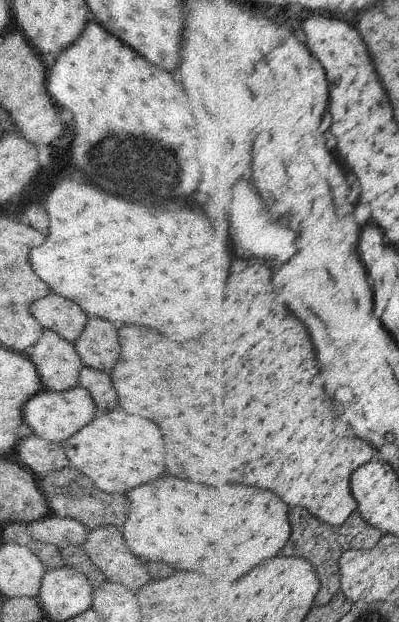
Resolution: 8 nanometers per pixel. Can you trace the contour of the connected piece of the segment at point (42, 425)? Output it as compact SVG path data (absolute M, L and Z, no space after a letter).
M77 386L67 391L49 392L41 390L23 405L22 417L31 427L33 433L53 443L65 443L72 435L81 431L99 414L99 410L91 394L83 386Z

